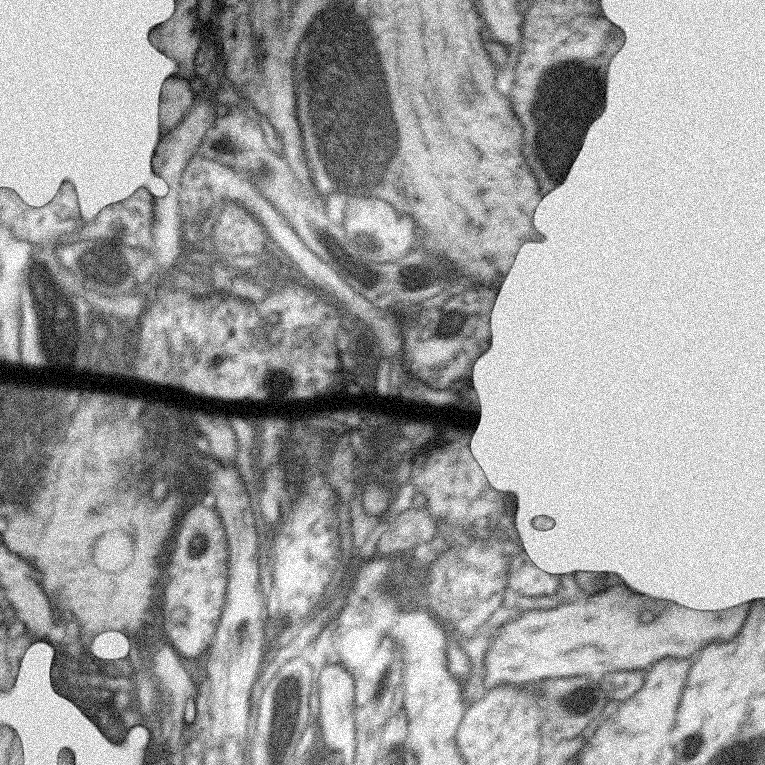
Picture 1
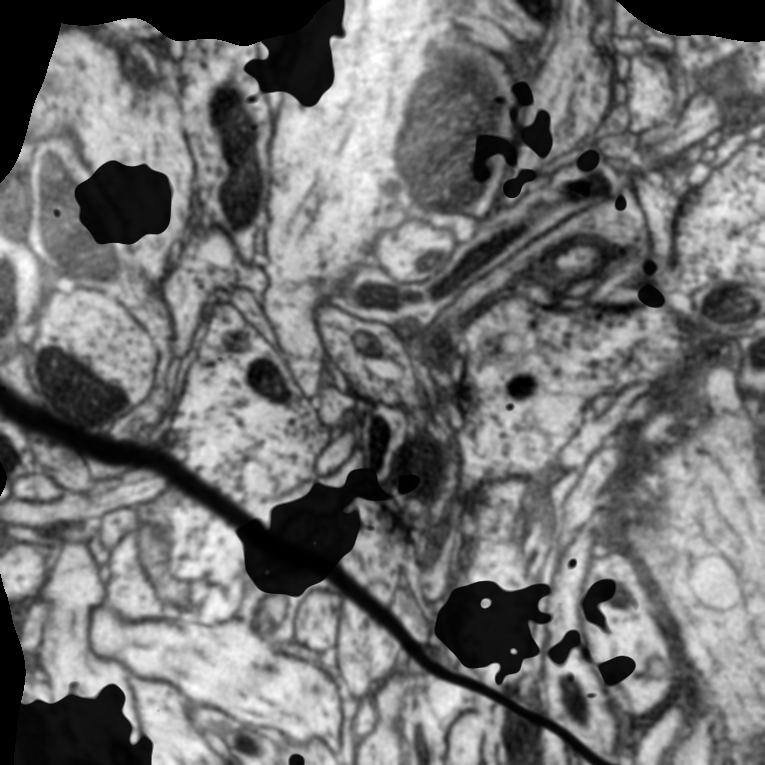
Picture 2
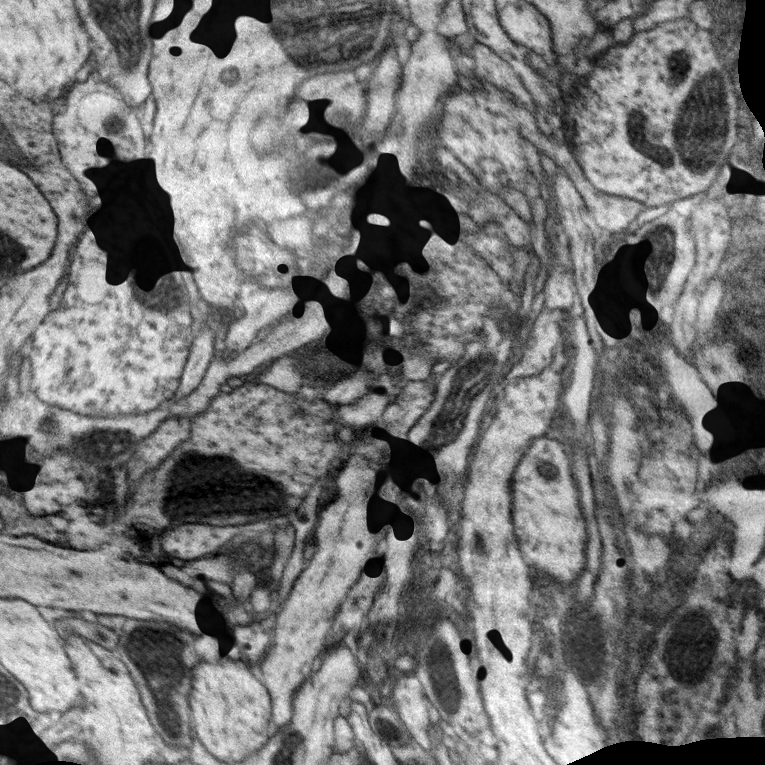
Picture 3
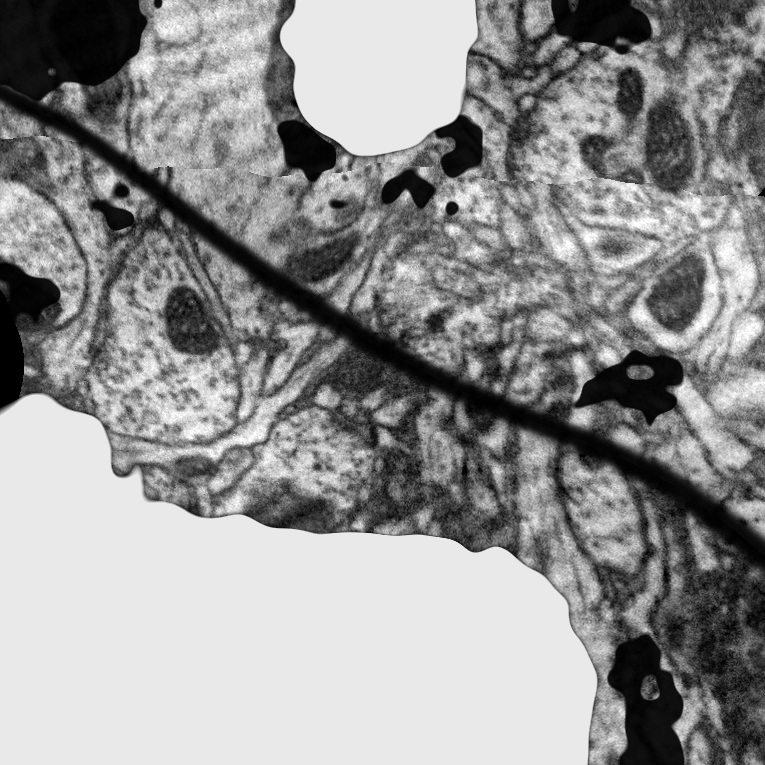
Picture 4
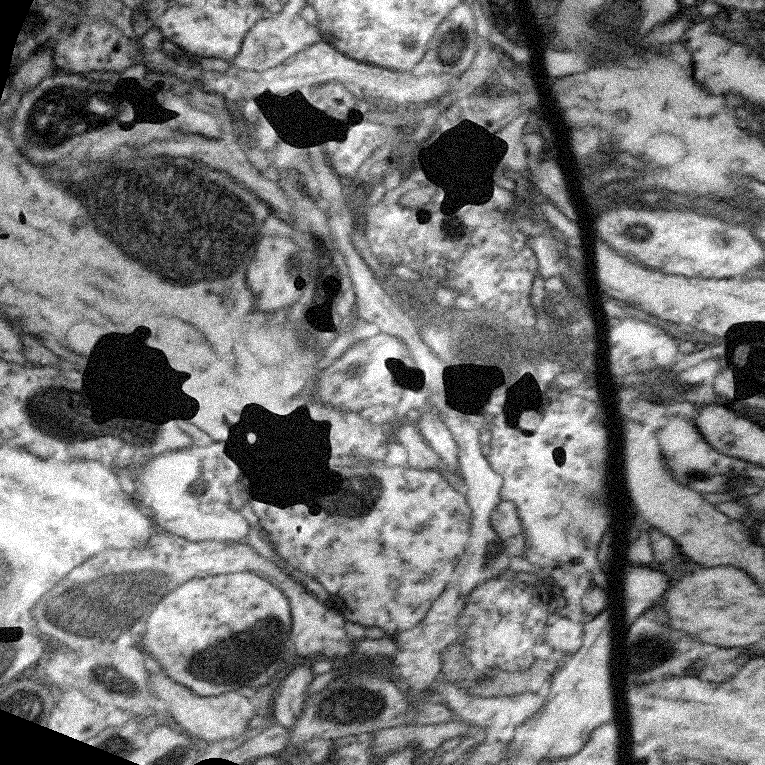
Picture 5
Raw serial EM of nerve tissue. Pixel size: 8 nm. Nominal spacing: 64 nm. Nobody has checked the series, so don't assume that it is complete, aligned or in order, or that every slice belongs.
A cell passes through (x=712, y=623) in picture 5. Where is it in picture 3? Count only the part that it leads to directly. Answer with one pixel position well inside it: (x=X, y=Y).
(x=230, y=709)

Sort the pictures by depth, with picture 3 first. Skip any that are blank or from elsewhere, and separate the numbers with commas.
3, 4, 5, 1, 2

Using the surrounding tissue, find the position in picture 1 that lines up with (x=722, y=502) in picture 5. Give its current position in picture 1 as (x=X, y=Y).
(x=394, y=710)

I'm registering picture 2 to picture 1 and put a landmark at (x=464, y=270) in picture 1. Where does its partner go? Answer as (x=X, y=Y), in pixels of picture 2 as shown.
(x=346, y=295)

